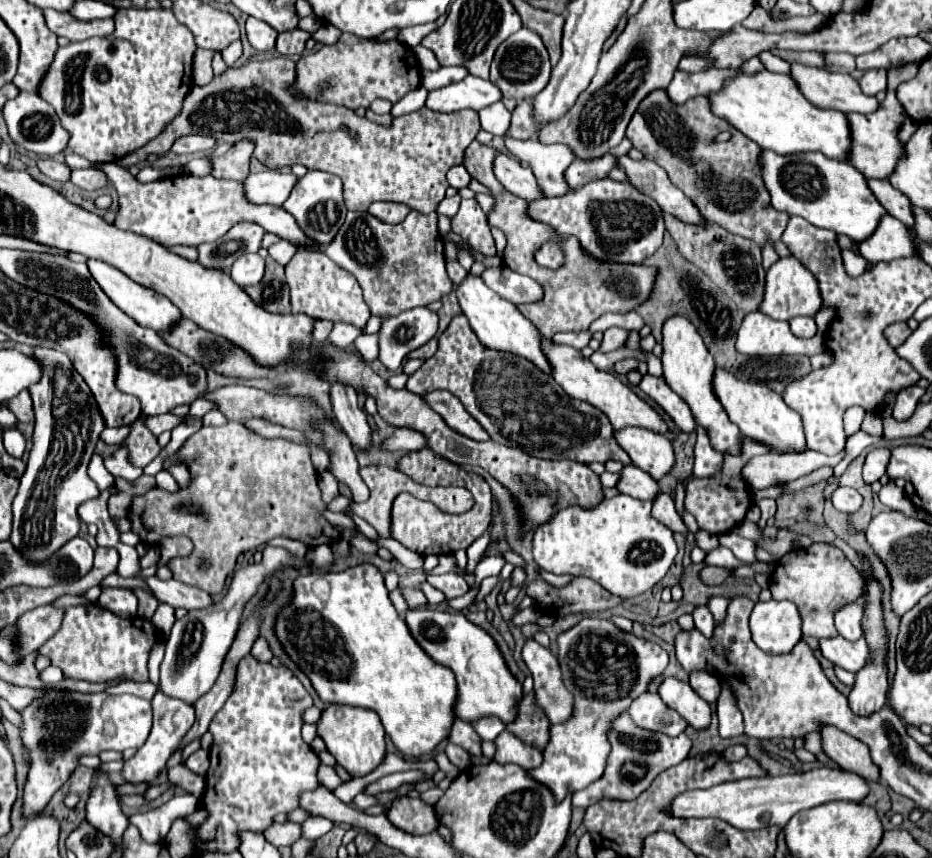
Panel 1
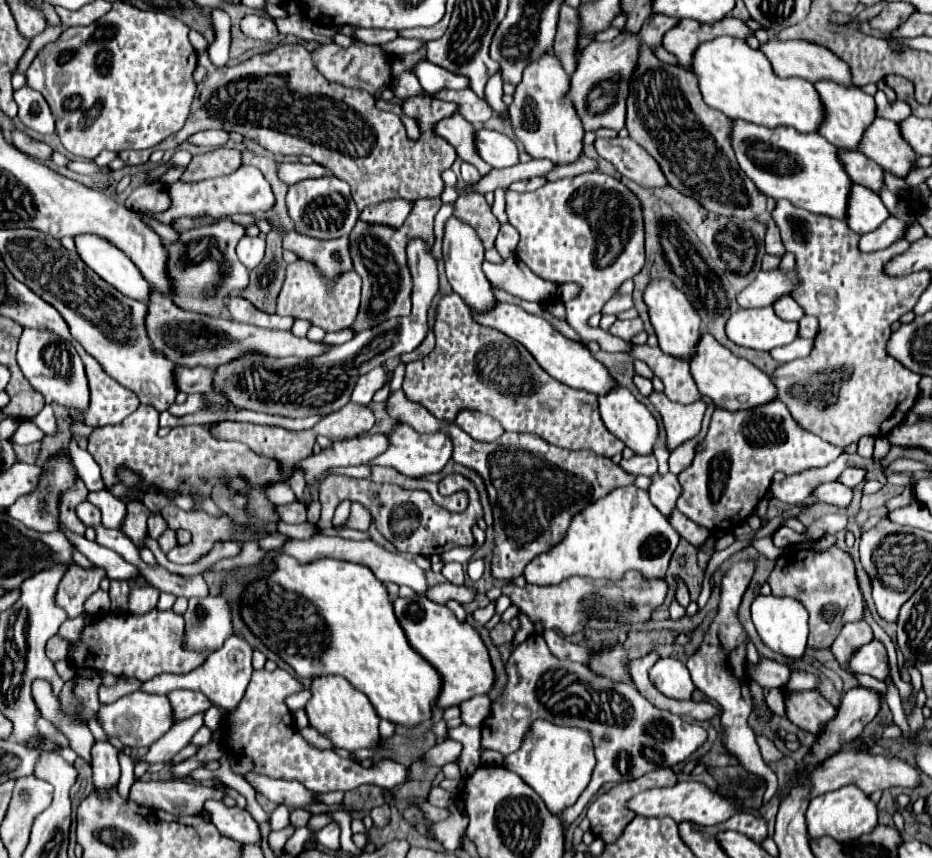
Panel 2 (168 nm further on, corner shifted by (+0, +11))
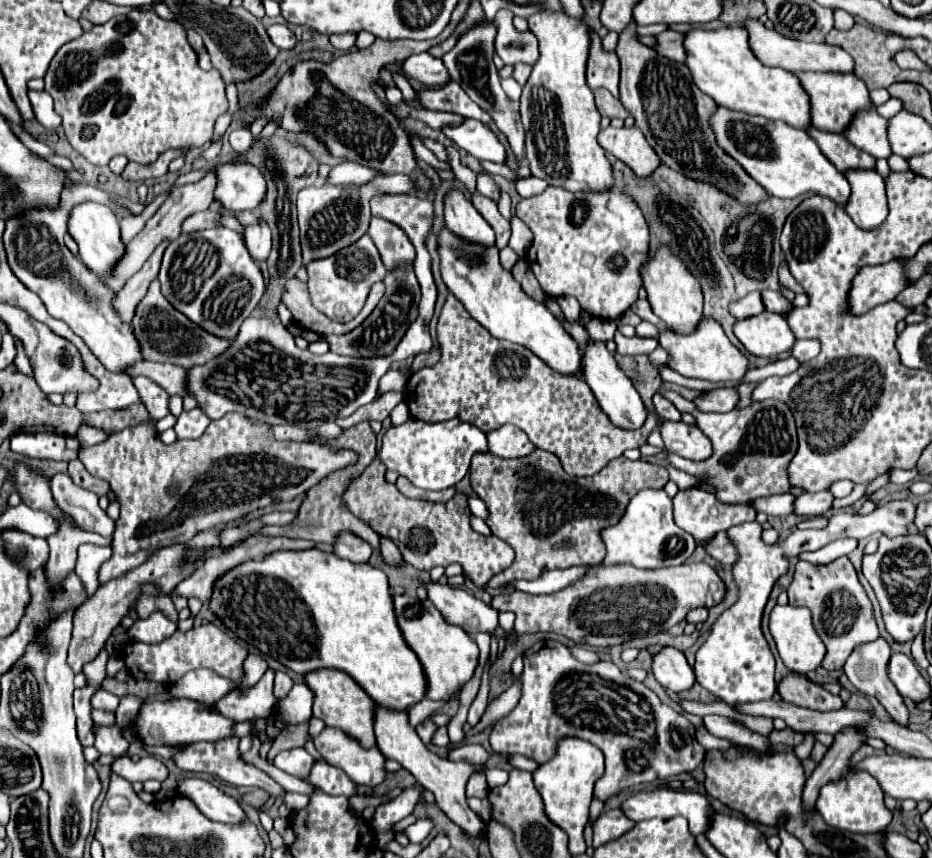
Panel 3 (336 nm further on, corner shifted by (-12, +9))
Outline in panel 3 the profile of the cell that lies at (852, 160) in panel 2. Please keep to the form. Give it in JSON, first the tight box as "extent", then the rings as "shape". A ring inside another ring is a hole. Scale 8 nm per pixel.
{"extent":[807,124,875,172],"shape":[[[813,124],[807,126],[807,132],[817,142],[821,152],[837,166],[837,170],[845,172],[849,168],[875,168],[875,158],[863,150],[857,150],[857,146],[853,146],[843,134],[823,132]]]}

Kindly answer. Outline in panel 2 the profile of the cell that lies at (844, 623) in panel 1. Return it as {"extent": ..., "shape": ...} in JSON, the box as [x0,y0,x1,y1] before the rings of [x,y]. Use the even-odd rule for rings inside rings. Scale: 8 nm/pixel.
{"extent":[831,620,873,670],"shape":[[[857,620],[857,622],[845,624],[841,628],[841,632],[837,634],[831,650],[833,650],[835,658],[839,660],[839,664],[845,670],[849,670],[847,658],[853,654],[853,650],[857,650],[861,644],[867,644],[869,640],[873,640],[873,632],[871,632],[869,624],[865,624],[865,620]]]}

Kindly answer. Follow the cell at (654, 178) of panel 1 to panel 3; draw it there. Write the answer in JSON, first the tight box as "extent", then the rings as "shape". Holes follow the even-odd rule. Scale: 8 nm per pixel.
{"extent":[599,126,659,176],"shape":[[[607,126],[599,132],[599,144],[605,152],[625,162],[637,176],[649,176],[657,166],[659,158],[647,144],[643,132],[637,126],[613,128]]]}

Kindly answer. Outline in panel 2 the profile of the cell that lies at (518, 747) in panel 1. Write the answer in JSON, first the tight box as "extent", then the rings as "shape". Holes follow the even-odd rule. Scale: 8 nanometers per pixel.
{"extent":[481,632,707,830],"shape":[[[537,632],[529,634],[529,638],[513,650],[507,662],[507,674],[509,682],[503,694],[495,700],[491,714],[481,724],[483,748],[501,752],[503,756],[517,752],[537,718],[545,718],[553,724],[585,728],[593,736],[597,766],[593,770],[589,786],[583,790],[577,802],[565,808],[561,814],[565,830],[583,812],[593,794],[605,782],[635,780],[647,772],[675,766],[691,756],[707,740],[705,728],[689,724],[665,710],[653,708],[637,692],[637,688],[633,688],[633,684],[613,684],[609,680],[601,680],[601,676],[593,676],[585,664],[555,658],[549,652],[543,636]],[[517,706],[525,706],[529,710],[529,716],[515,720],[513,710]]]}

